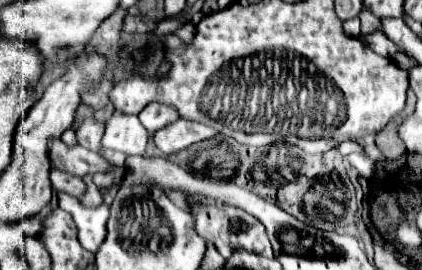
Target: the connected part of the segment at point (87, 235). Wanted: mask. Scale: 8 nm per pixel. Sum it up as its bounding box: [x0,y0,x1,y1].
[58,193,108,253]

